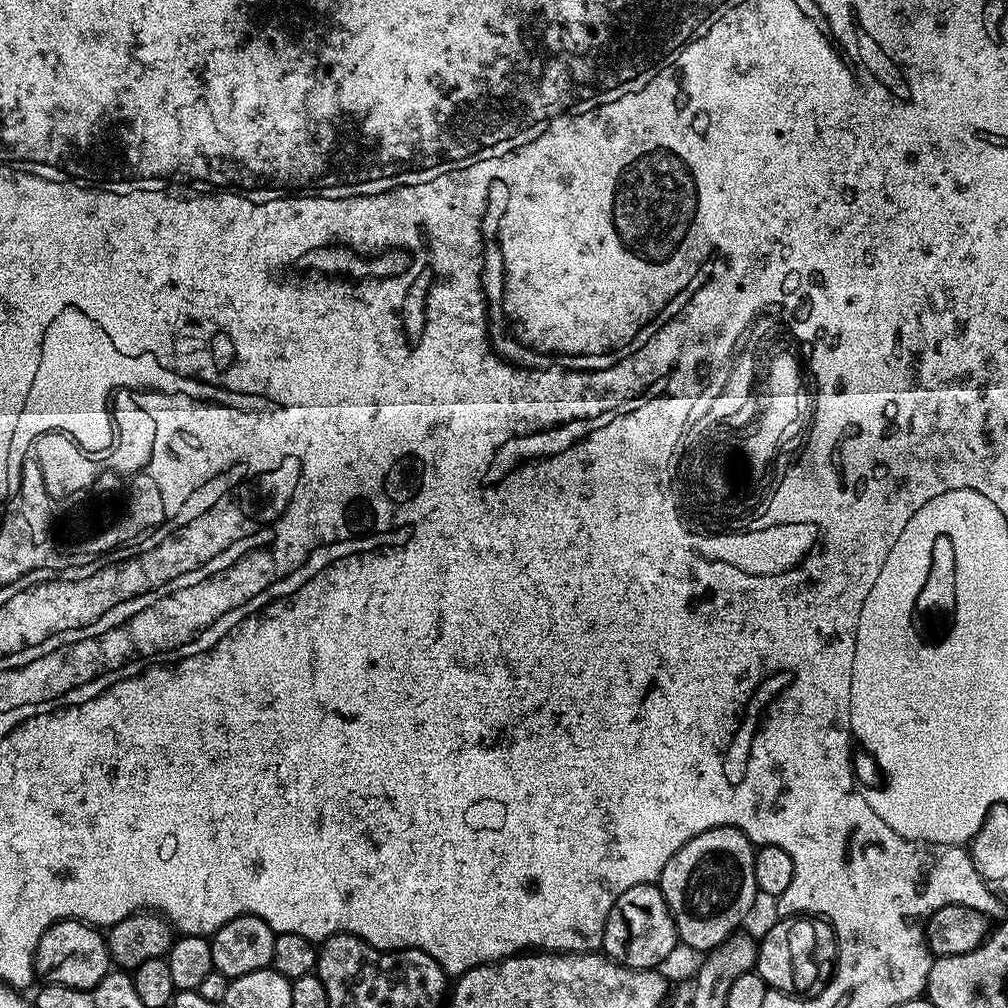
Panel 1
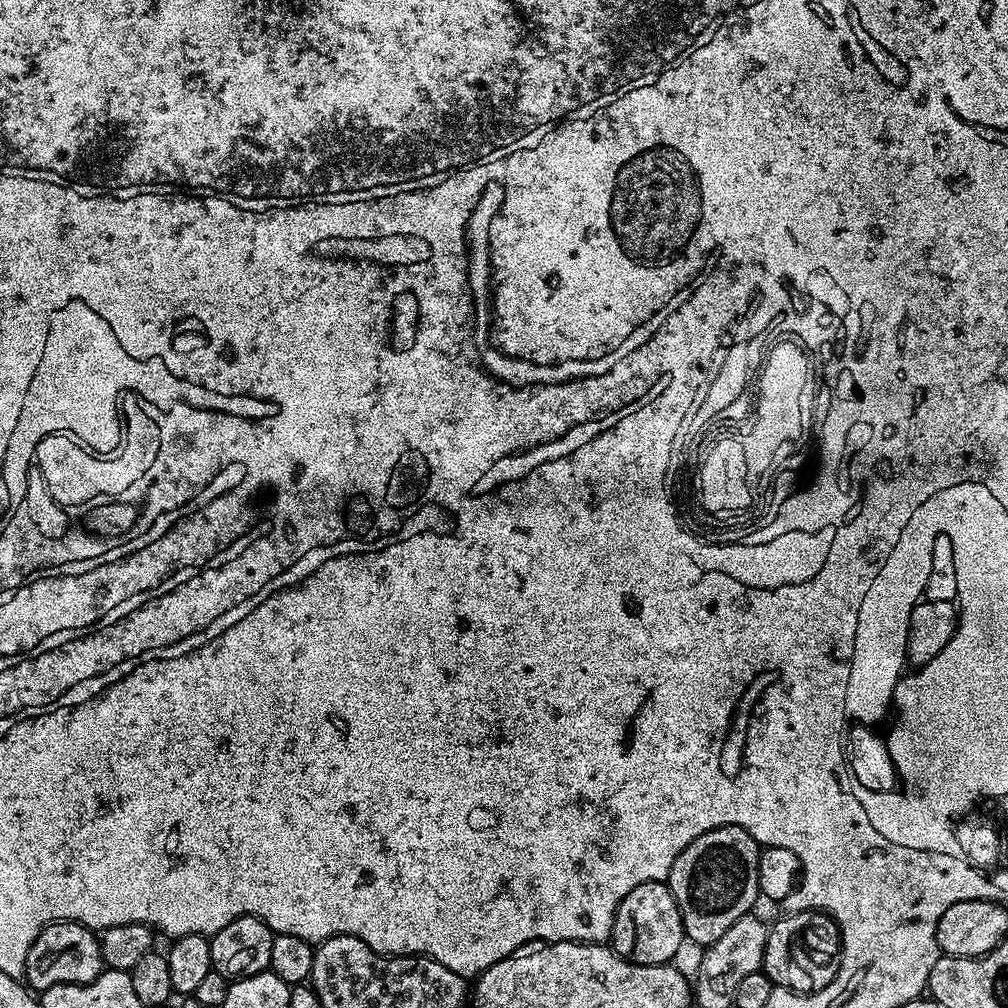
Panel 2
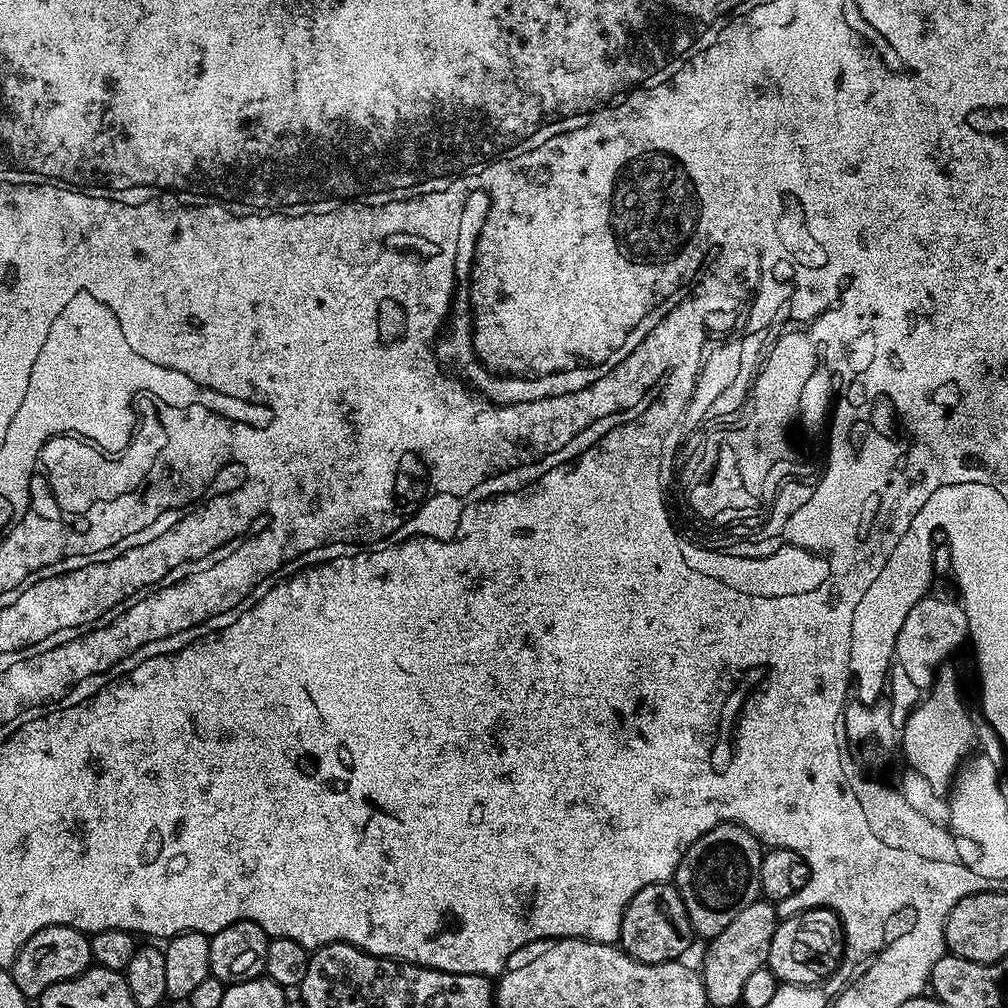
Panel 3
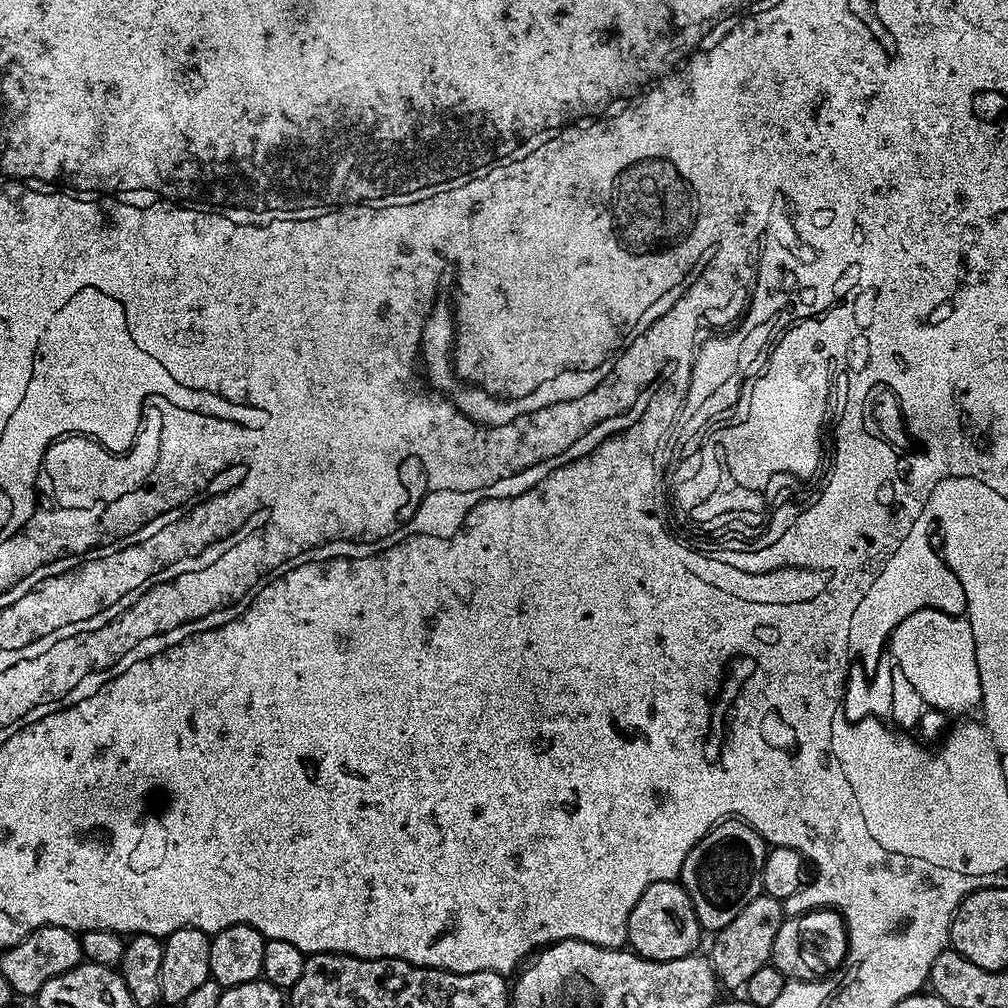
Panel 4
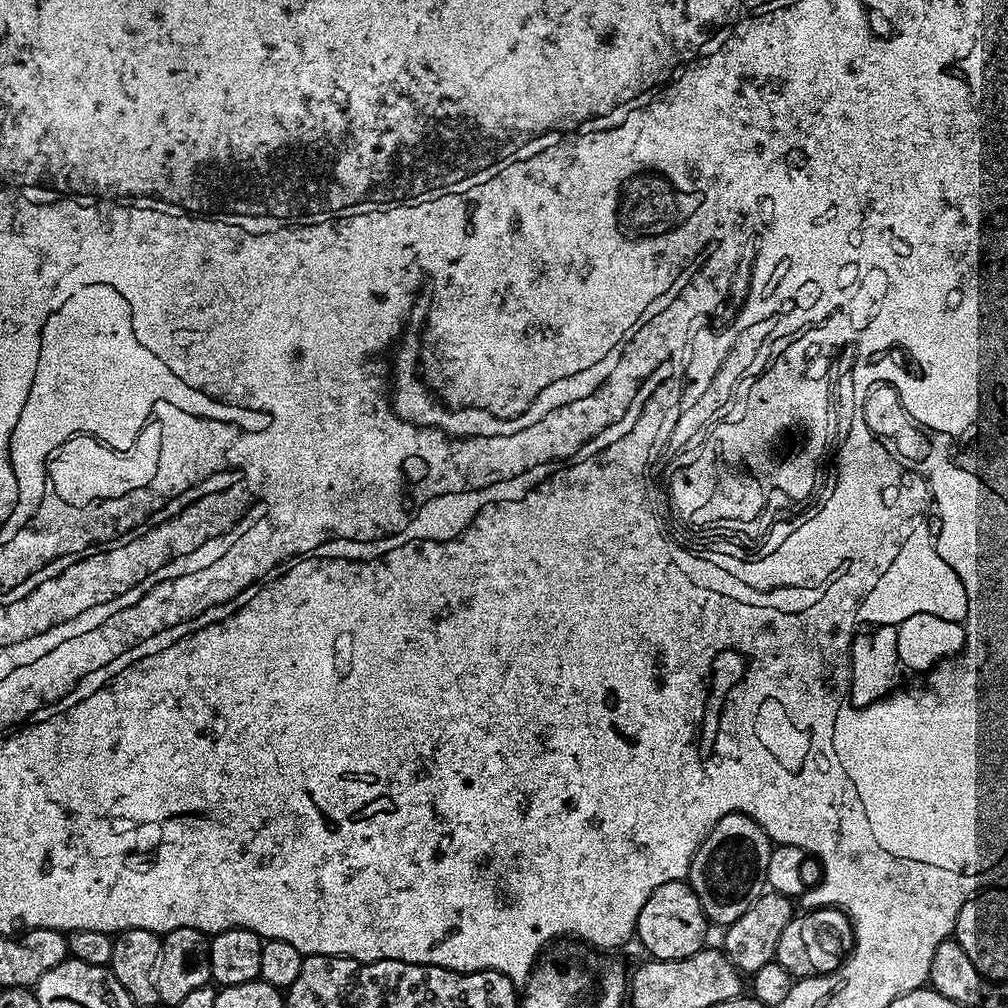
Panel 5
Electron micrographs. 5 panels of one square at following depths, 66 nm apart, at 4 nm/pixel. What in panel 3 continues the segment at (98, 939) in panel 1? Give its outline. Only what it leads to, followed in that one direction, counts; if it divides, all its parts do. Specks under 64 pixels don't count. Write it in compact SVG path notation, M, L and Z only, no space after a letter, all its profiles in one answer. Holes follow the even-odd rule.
M51 924L38 930L38 934L29 936L22 950L18 950L10 971L18 990L22 990L25 998L39 998L50 986L81 976L93 964L92 941L85 933L70 926Z

